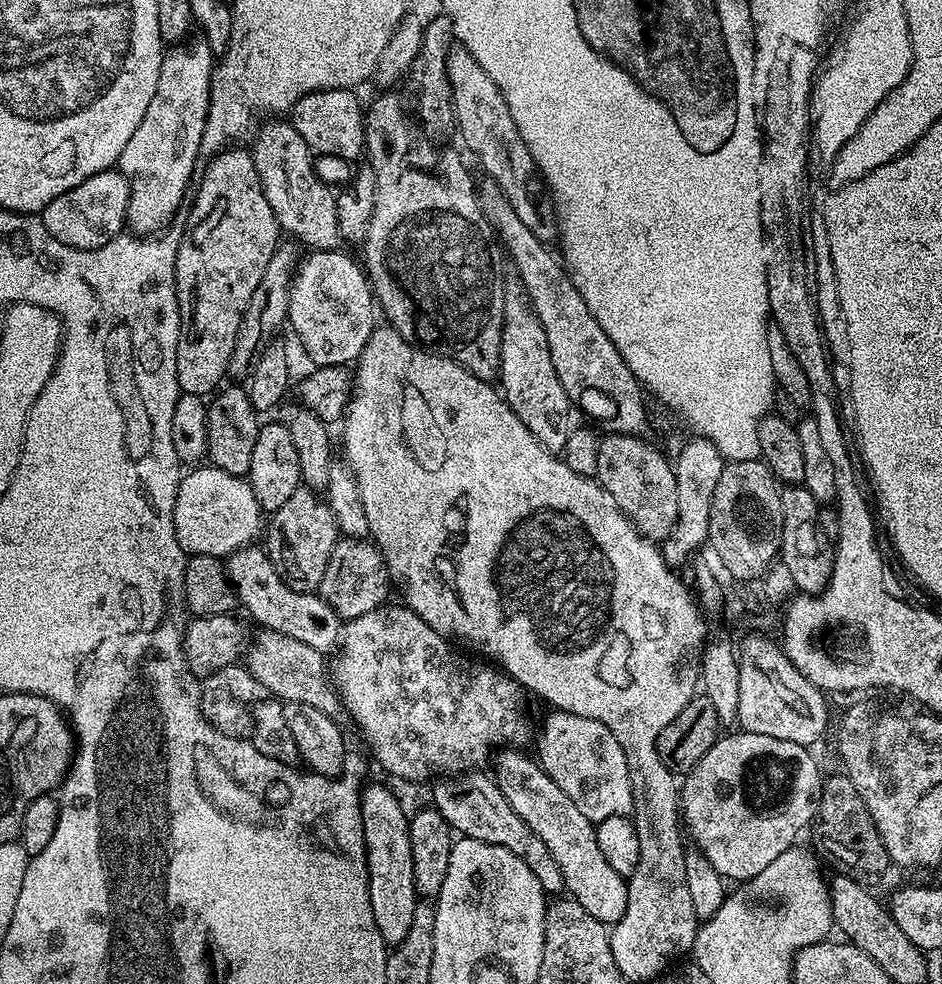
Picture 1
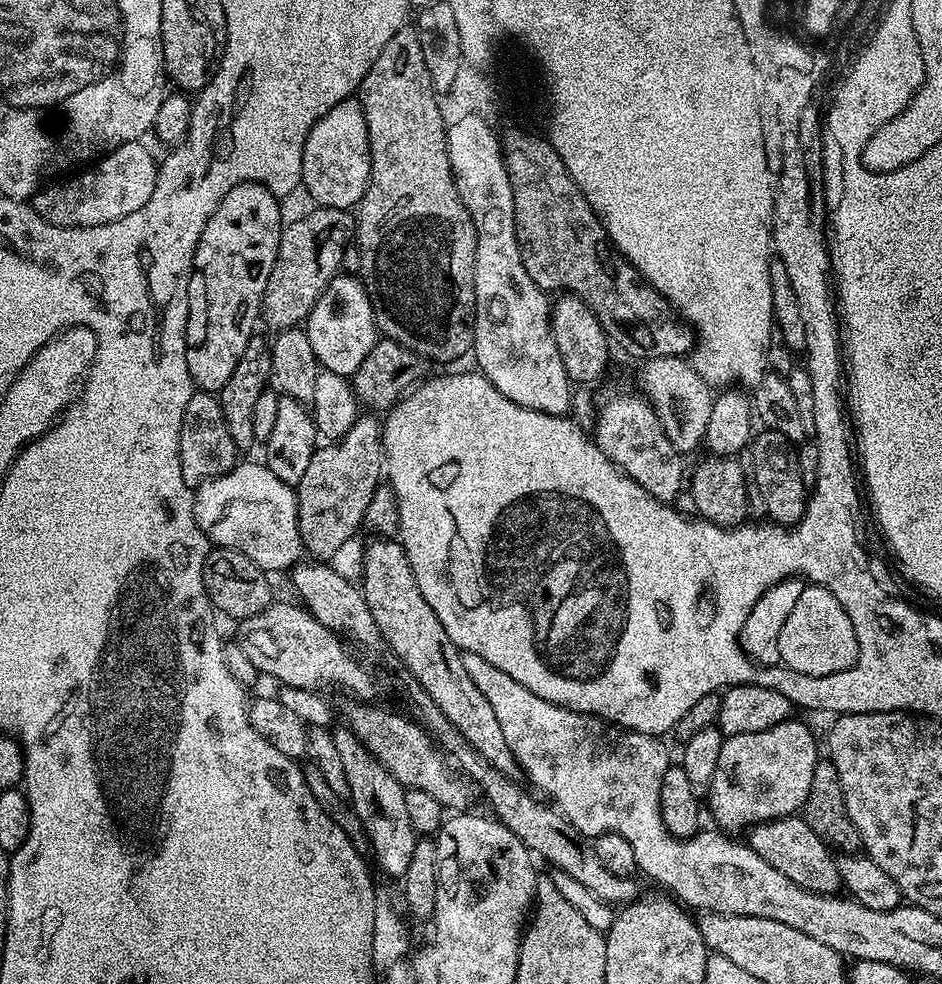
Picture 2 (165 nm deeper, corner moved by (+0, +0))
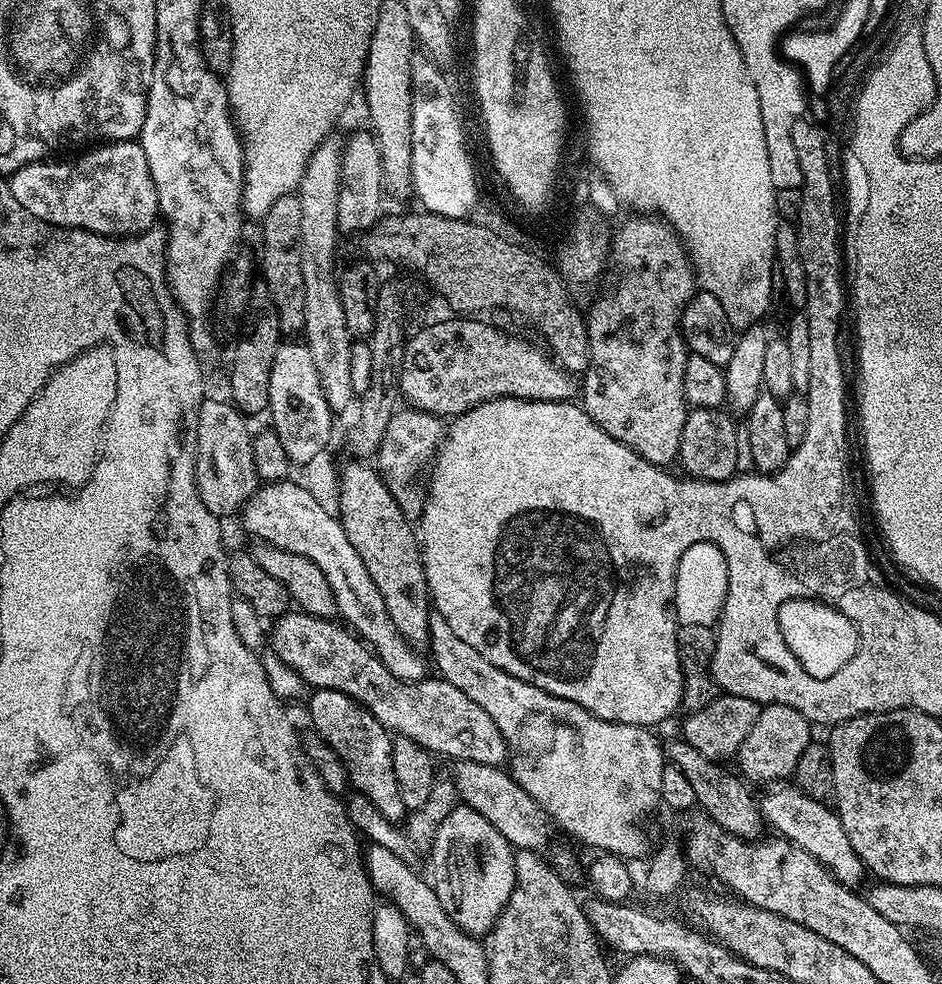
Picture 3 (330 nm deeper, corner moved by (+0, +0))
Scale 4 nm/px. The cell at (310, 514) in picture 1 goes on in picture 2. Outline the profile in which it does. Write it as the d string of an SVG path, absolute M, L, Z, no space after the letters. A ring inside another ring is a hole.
M372 414L357 415L354 426L346 430L341 440L334 440L317 447L310 458L310 466L306 466L306 474L302 474L302 482L295 485L300 540L304 543L304 552L312 555L309 557L313 561L331 561L333 559L331 556L359 530L360 524L362 528L365 523L366 506L370 506L370 498L374 498L377 486L382 483L382 465L385 463L382 424L375 418L377 419Z

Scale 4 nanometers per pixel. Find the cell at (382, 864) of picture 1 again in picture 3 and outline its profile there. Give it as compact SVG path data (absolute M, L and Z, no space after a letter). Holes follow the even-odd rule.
M315 689L308 700L308 716L312 719L311 731L334 746L334 754L344 763L349 785L361 792L391 824L400 824L405 819L406 809L398 782L394 778L394 758L392 757L393 733L374 718L366 708L354 698L338 690Z

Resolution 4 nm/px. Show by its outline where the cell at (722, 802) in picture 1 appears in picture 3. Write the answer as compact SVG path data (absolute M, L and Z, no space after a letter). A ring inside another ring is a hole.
M763 705L758 714L758 722L754 722L754 730L750 730L750 734L746 734L746 738L740 743L739 775L753 785L772 786L777 782L787 781L795 773L798 758L802 758L802 750L806 750L806 746L813 743L812 731L813 725L805 716L798 714L794 706Z

